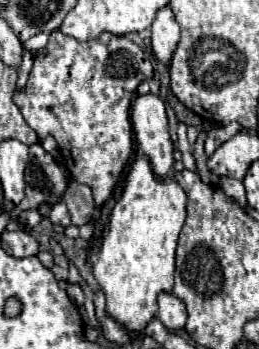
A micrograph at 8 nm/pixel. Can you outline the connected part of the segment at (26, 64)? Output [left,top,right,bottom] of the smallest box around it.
[17,49,33,89]

